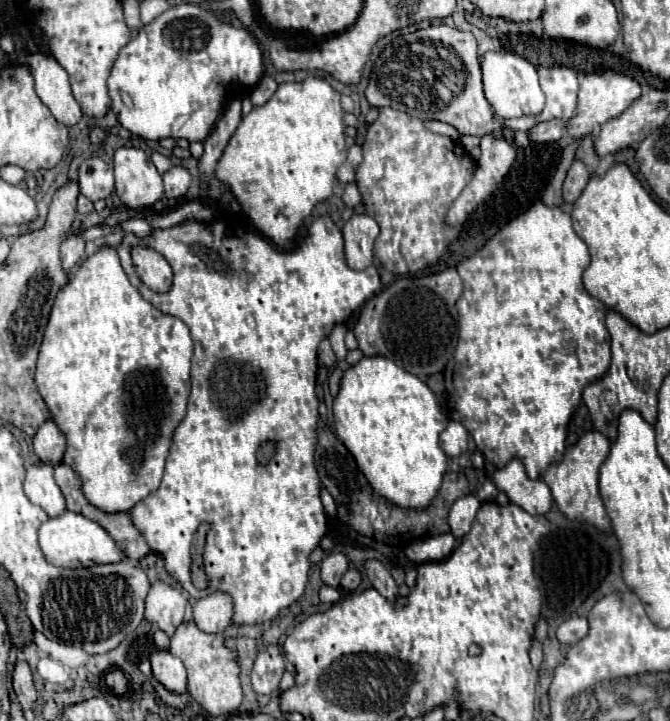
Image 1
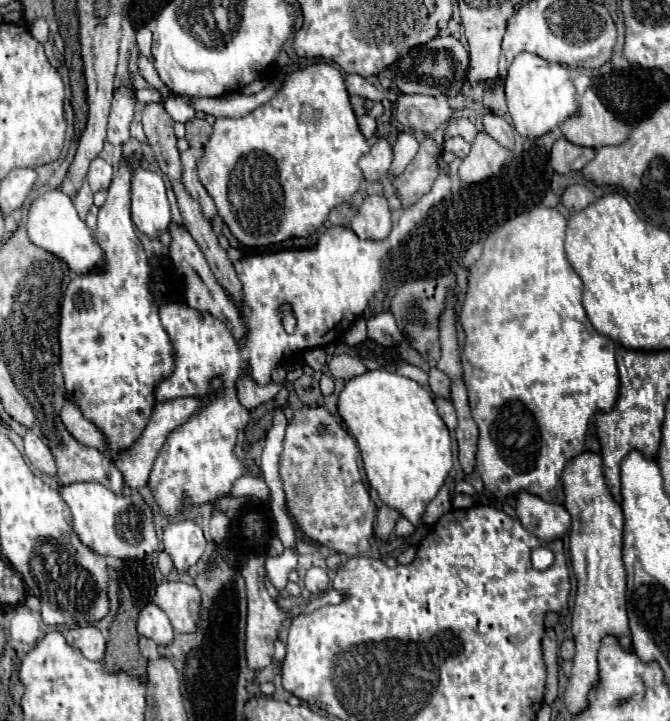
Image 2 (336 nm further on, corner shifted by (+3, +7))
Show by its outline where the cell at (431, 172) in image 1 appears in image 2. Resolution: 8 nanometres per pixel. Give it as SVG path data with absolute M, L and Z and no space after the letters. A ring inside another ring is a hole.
M428 136L422 144L414 160L406 166L406 170L396 178L396 194L402 200L402 206L410 206L420 200L432 186L438 176L438 162L440 148Z

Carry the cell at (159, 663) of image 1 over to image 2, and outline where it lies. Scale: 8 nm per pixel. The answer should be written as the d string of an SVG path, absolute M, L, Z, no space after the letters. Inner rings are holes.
M146 604L140 614L138 614L138 634L152 638L156 644L170 644L170 640L174 638L174 630L172 624L166 616L166 612L162 608L158 608L156 604Z

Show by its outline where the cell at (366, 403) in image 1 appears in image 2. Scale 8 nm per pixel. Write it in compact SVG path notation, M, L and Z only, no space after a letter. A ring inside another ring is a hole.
M370 370L346 382L344 390L340 392L338 412L346 428L360 446L366 478L370 486L378 492L380 500L386 506L398 510L402 516L406 516L414 526L424 526L422 514L426 506L432 502L432 498L438 494L438 490L444 486L454 464L450 448L450 432L444 420L438 416L430 392L424 390L414 380L404 378L400 374L388 370Z

